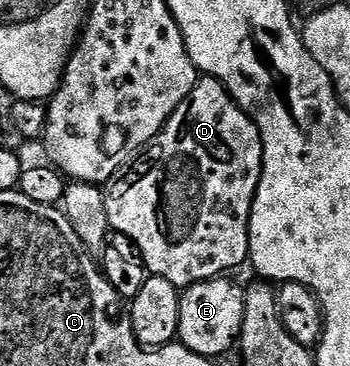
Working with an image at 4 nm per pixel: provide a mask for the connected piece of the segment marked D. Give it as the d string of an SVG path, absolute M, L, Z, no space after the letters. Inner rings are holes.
M197 77L192 83L191 92L185 94L183 100L178 104L178 108L164 121L164 127L158 131L156 137L143 147L135 157L124 161L114 172L114 176L110 176L108 181L103 183L102 189L106 200L108 225L115 233L125 234L134 243L142 256L144 267L147 268L149 275L170 280L170 284L174 284L178 288L187 288L196 282L205 282L210 278L227 275L232 272L228 270L236 270L243 262L245 265L249 261L250 236L248 235L248 225L250 224L254 196L260 183L263 167L264 149L260 139L260 130L252 123L252 117L229 96L228 89L217 78Z

